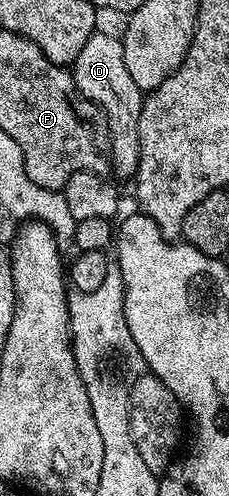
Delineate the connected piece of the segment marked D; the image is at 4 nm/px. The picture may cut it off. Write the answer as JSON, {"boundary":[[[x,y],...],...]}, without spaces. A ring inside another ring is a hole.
{"boundary":[[[103,29],[85,41],[81,53],[77,53],[73,64],[75,90],[88,103],[97,104],[107,119],[111,138],[111,165],[114,174],[130,180],[139,168],[139,118],[143,108],[145,92],[133,81],[125,65],[123,40],[118,34],[106,35]],[[84,95],[84,96],[83,96]]]}

